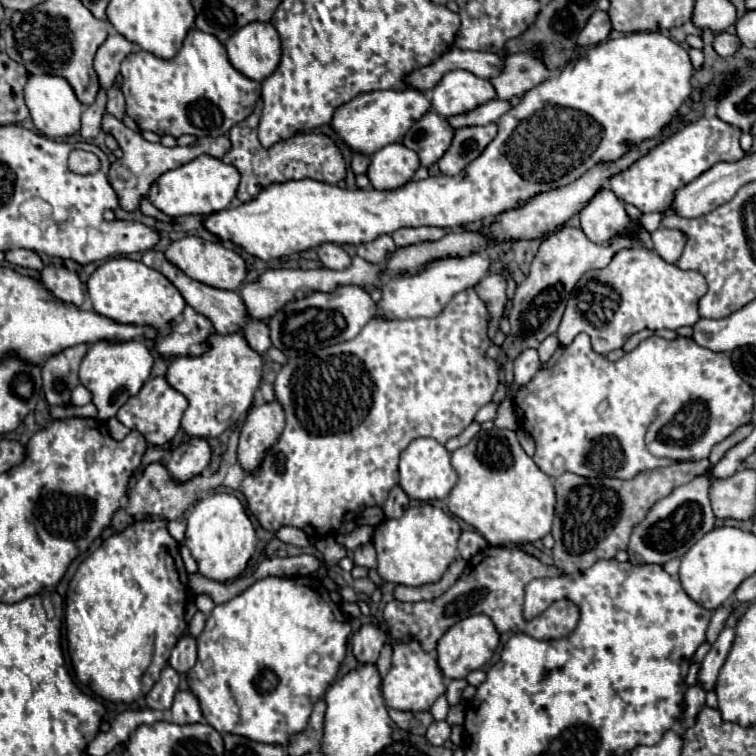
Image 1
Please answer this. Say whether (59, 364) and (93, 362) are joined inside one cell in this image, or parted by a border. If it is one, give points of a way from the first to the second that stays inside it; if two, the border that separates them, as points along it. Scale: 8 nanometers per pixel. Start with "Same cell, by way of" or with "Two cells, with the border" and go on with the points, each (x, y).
Two cells, with the border (79, 383), (79, 366), (82, 362), (82, 359), (86, 356), (88, 346)

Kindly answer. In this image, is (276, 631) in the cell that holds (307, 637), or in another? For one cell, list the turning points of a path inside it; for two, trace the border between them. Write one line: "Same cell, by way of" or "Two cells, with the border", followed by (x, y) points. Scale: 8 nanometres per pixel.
Same cell, by way of (292, 636)

